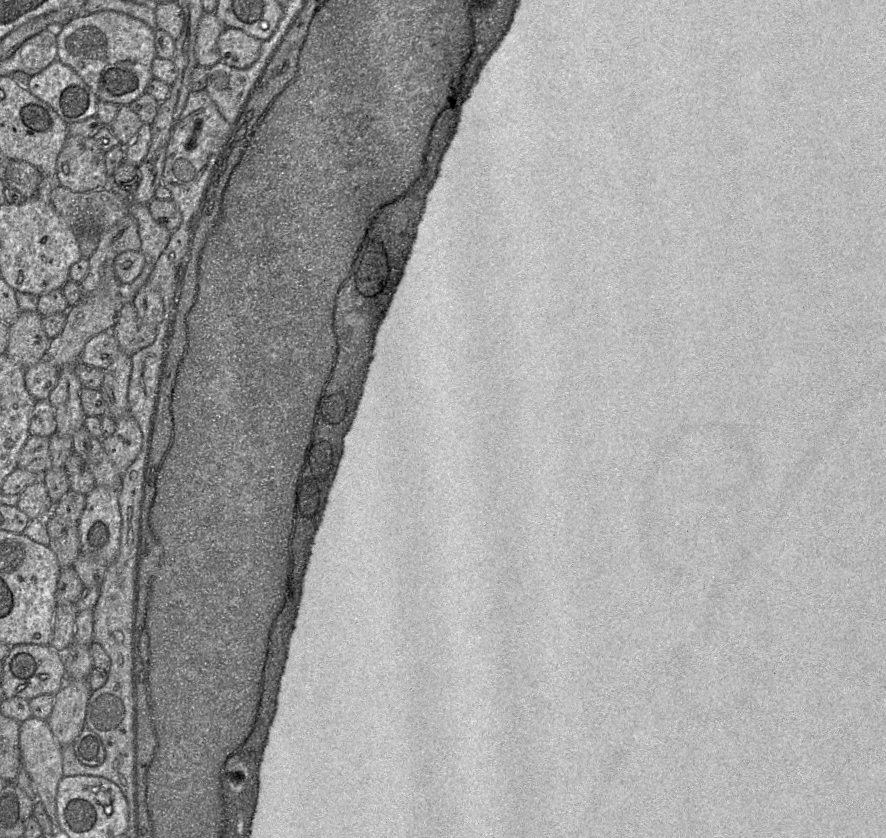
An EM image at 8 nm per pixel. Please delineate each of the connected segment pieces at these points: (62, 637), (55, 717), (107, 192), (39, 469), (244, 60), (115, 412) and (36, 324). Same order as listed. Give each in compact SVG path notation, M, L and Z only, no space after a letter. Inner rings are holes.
M74 603L58 604L53 619L53 633L49 646L64 653L73 643L78 610Z
M65 673L65 683L54 694L54 704L47 719L49 727L60 746L73 744L85 727L85 715L88 699L91 694L88 680L69 680Z
M56 185L50 192L50 201L57 214L78 236L99 235L130 214L131 202L115 194L109 186L88 192L74 192Z
M30 435L19 454L18 468L44 474L52 467L49 444L49 437Z
M226 27L218 37L221 61L236 68L247 68L259 56L262 40L234 27Z
M120 351L117 358L103 370L100 391L107 405L107 413L114 419L129 414L128 386L131 357Z
M21 312L8 328L5 354L28 368L41 361L51 339L42 326L42 316L36 312Z

